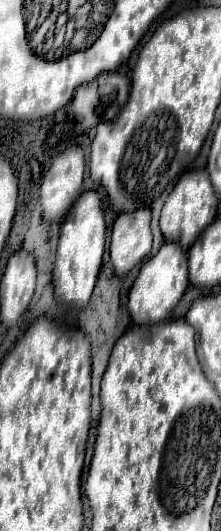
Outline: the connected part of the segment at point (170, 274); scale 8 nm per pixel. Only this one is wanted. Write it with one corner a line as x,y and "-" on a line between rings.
164,242
156,256
152,256
140,270
134,286
130,288
128,312
132,322
138,326
152,326
166,320
172,308
180,302
182,294
188,288
188,262
186,252
176,242

